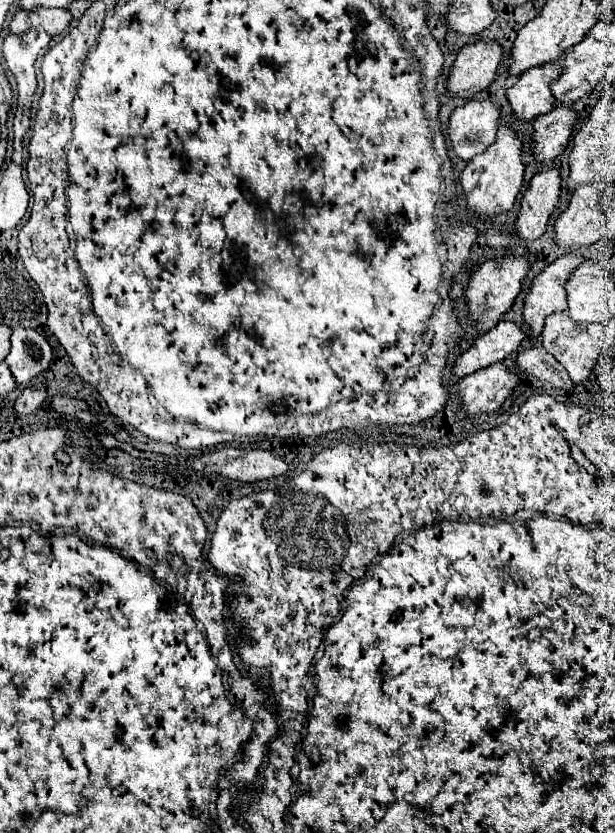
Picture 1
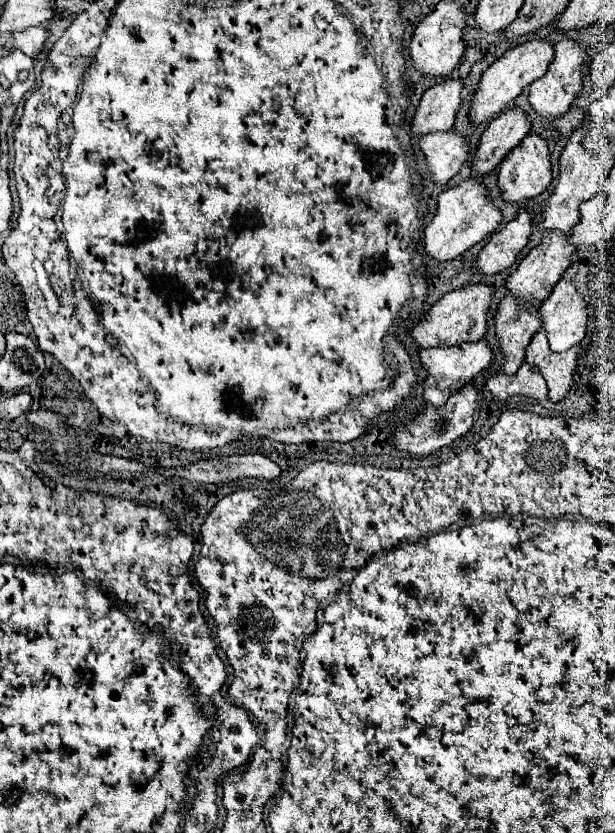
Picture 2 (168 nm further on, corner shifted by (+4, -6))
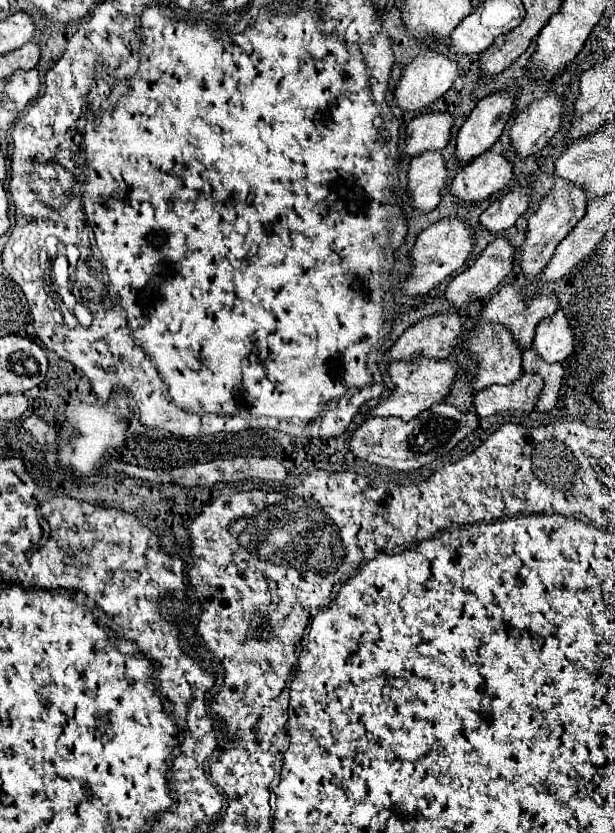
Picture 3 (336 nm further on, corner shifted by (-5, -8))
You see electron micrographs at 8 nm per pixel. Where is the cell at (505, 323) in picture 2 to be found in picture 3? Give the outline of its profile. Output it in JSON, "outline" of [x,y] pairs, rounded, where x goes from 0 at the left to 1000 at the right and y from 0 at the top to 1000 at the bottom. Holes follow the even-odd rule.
{"outline":[[[782,387],[759,403],[756,411],[759,411],[759,418],[769,425],[776,425],[776,435],[779,435],[779,447],[776,447],[776,451],[769,456],[772,468],[792,466],[798,461],[831,461],[831,459],[847,454],[847,449],[850,449],[850,439],[847,439],[850,418],[844,415],[837,403],[821,391],[815,391],[808,387]]]}

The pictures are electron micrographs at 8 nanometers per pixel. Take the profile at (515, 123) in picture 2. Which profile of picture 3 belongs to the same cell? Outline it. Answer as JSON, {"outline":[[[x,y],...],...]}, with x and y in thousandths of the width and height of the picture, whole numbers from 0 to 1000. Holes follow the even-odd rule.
{"outline":[[[798,178],[756,197],[733,221],[733,233],[769,245],[818,228],[834,214],[834,197],[815,180]]]}

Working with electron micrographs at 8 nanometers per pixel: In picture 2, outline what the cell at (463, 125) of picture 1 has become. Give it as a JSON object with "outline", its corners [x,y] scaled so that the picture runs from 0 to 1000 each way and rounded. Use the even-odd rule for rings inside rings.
{"outline":[[[738,156],[686,163],[683,180],[699,199],[699,214],[709,223],[725,223],[728,216],[745,209],[751,197],[767,190],[761,168]]]}

